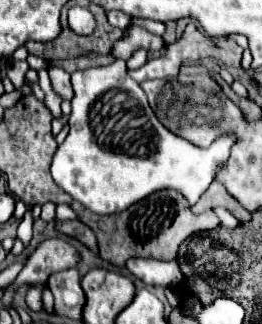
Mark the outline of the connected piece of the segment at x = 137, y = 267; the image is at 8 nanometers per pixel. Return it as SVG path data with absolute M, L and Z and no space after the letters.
M129 258L127 268L131 274L141 278L145 284L151 286L177 286L183 280L183 274L177 266L177 260L165 262L165 260L155 260L155 258Z

